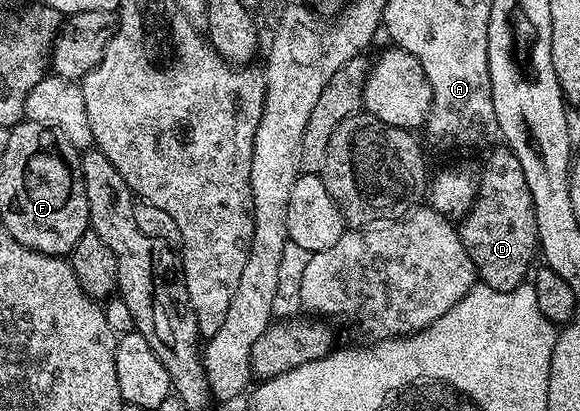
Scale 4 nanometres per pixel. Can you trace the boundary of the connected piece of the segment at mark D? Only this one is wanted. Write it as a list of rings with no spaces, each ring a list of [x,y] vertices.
[[[495,149],[486,167],[480,170],[478,197],[470,213],[461,219],[460,233],[468,256],[472,256],[477,281],[488,288],[515,290],[527,281],[534,258],[536,262],[538,233],[524,168],[520,168],[520,160],[510,149],[501,149]]]

